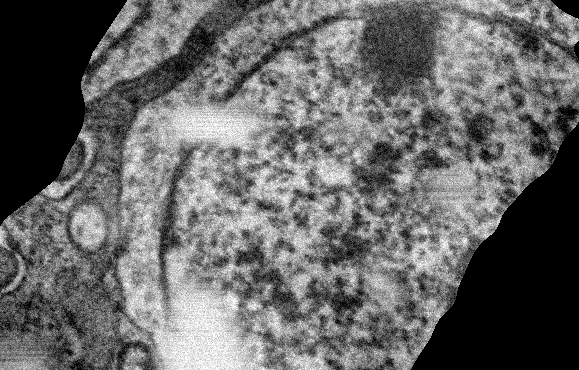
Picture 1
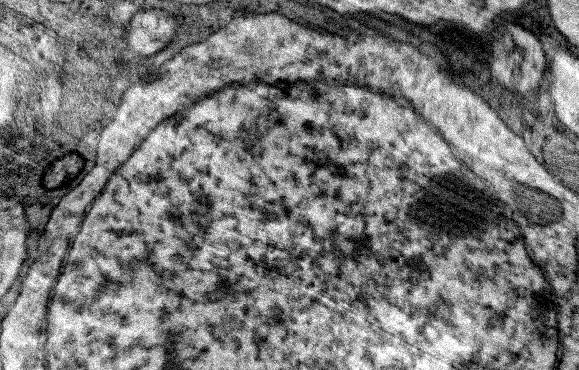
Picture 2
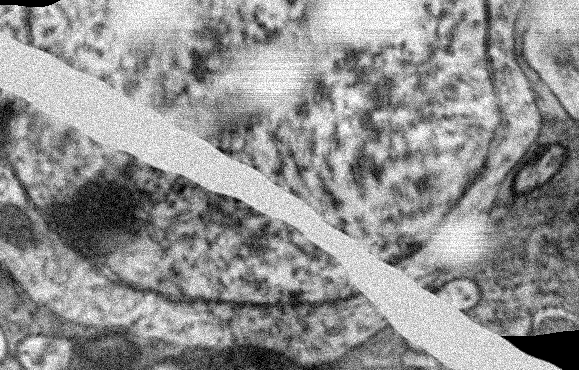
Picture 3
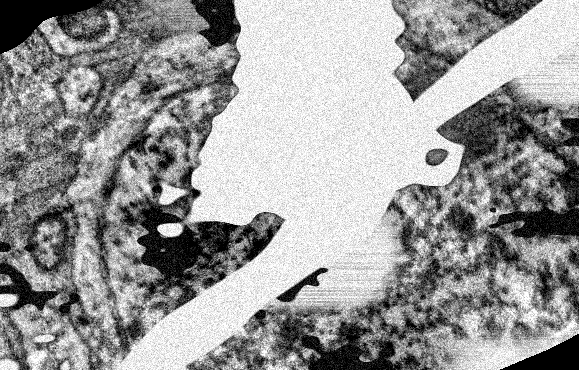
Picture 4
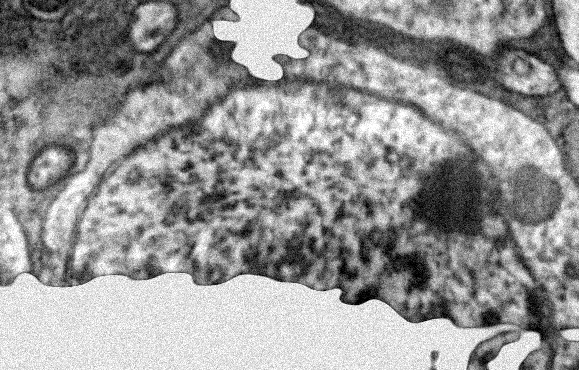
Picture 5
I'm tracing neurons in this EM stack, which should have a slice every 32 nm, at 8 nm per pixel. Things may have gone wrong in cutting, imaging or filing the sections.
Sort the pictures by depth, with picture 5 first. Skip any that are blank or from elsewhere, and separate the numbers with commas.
5, 4, 2, 1, 3

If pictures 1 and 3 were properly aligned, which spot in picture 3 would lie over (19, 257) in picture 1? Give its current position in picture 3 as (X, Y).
(535, 324)

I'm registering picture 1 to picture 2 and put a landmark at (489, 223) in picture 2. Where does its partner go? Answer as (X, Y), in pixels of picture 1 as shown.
(434, 32)

